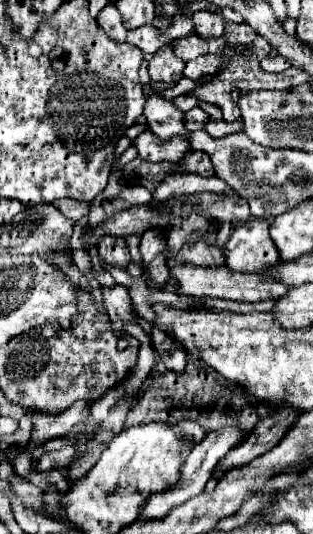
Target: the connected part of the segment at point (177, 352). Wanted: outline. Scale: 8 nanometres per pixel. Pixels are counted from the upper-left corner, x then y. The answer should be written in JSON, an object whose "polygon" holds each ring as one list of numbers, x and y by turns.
{"polygon":[[153,324,151,340,167,370,173,370,173,372,185,370,185,364,187,364,185,348,179,342,175,342,167,332,163,332,163,328,159,324]]}

